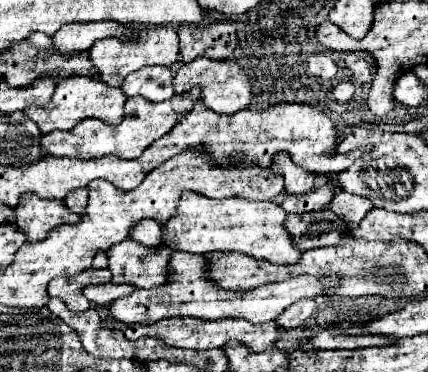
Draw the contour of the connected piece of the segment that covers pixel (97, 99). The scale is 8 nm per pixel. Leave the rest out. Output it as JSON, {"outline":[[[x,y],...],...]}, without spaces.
{"outline":[[[66,77],[66,79],[58,81],[56,93],[50,99],[50,103],[46,103],[42,107],[32,105],[24,113],[36,121],[36,125],[40,127],[42,133],[50,133],[54,129],[72,129],[76,123],[80,123],[82,119],[88,119],[88,117],[100,119],[108,125],[118,125],[122,121],[124,103],[126,103],[126,95],[120,89],[104,85],[104,81],[96,81],[96,79],[88,79],[88,77]]]}

